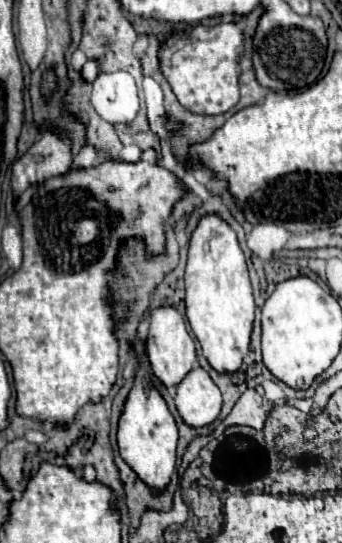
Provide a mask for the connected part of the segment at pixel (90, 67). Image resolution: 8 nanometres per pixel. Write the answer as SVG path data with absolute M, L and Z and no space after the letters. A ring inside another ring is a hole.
M89 58L89 60L85 62L85 66L81 68L81 78L83 78L85 82L93 82L93 80L97 78L97 74L99 74L99 62L93 60L93 58Z

